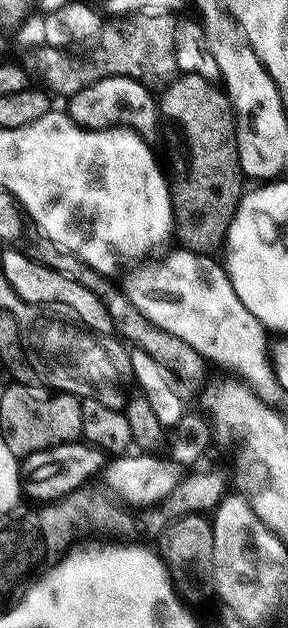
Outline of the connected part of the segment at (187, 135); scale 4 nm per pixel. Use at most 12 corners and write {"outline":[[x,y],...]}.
{"outline":[[213,79],[163,87],[174,238],[212,256],[246,193]]}

